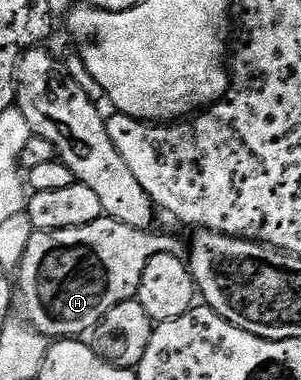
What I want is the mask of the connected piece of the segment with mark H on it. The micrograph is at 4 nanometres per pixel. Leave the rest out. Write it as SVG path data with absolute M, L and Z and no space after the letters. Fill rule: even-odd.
M105 216L80 228L34 230L31 235L26 238L22 262L16 267L16 298L19 303L22 301L21 317L51 340L74 340L89 335L100 320L116 308L116 304L137 299L144 264L148 264L148 260L152 260L152 256L161 250L180 259L185 259L188 254L185 241L182 243L178 238L166 238L161 242L150 230L137 230Z

